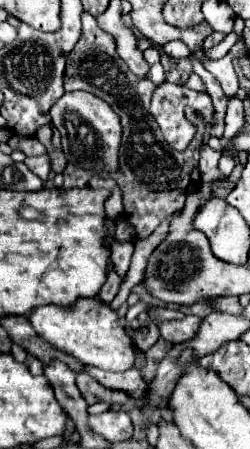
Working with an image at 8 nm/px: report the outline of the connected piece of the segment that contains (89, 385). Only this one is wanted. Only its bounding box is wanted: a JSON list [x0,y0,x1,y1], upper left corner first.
[76,373,130,405]

